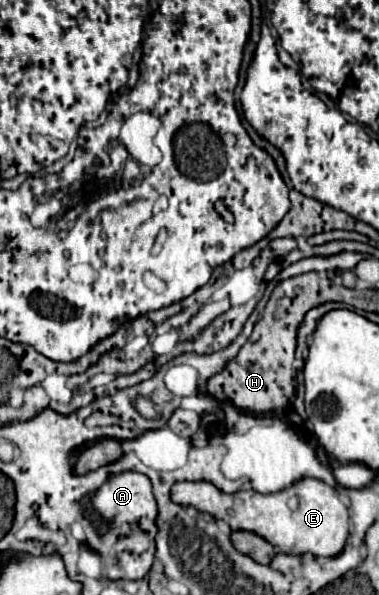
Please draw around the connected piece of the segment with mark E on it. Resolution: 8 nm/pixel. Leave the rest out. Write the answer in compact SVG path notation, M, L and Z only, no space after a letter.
M302 478L296 484L272 494L258 494L254 490L224 494L210 482L176 482L172 486L172 500L176 504L208 512L210 516L228 522L232 530L254 532L284 554L302 556L312 552L314 556L338 556L350 532L346 504L338 498L334 488L316 478Z

